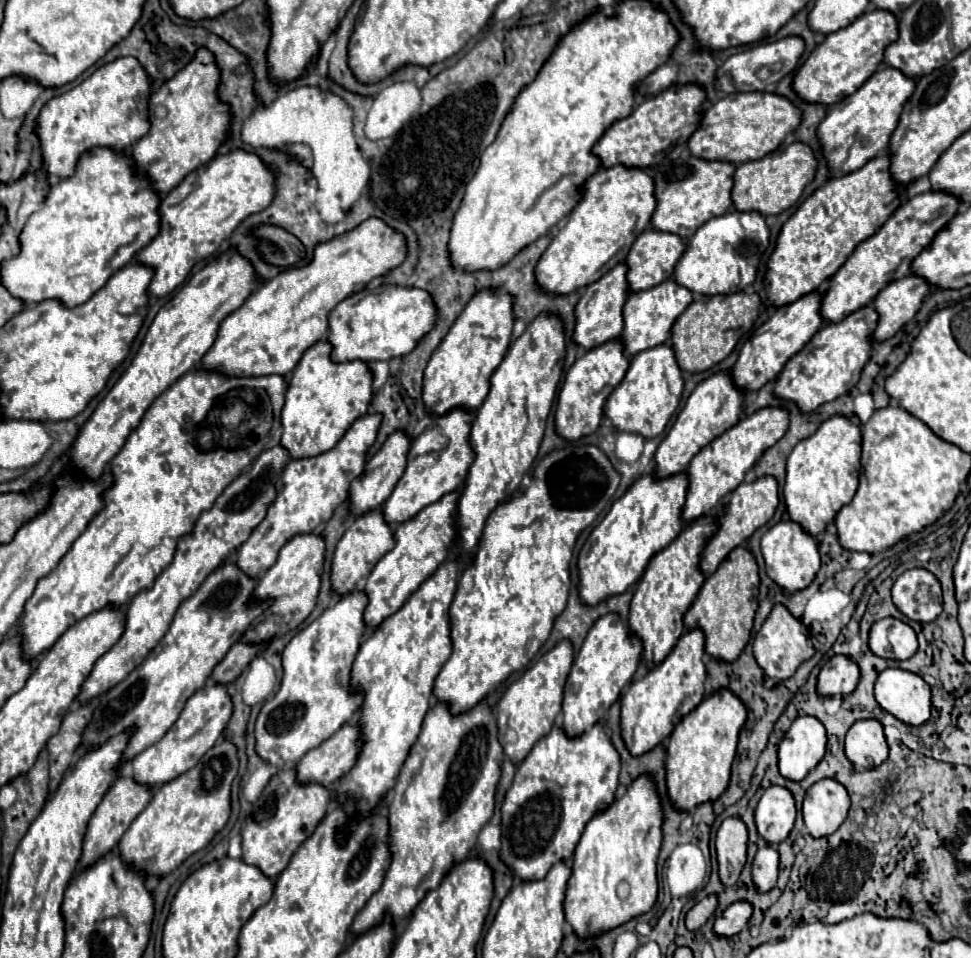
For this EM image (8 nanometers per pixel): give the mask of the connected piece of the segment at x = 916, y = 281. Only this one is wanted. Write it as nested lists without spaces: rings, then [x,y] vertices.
[[[907,275],[887,285],[873,301],[877,311],[877,327],[871,333],[871,341],[891,339],[909,319],[915,317],[923,297],[931,291],[927,281],[915,275]]]

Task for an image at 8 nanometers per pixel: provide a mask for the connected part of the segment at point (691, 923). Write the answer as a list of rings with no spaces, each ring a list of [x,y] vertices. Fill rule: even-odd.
[[[707,895],[703,901],[693,905],[685,915],[685,925],[689,931],[697,931],[717,909],[717,895]]]

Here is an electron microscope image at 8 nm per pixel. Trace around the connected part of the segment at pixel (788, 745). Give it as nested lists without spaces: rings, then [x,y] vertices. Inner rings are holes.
[[[797,717],[779,745],[779,771],[783,777],[801,781],[825,753],[827,735],[817,717]]]

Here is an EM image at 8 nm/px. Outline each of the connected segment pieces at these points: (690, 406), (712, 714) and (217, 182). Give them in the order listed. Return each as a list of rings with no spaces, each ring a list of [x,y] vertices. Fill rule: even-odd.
[[[717,373],[711,375],[709,379],[701,381],[695,391],[689,395],[685,407],[677,415],[673,427],[665,435],[665,439],[659,443],[653,461],[655,461],[655,477],[671,477],[677,473],[683,473],[689,465],[689,461],[705,447],[709,445],[715,437],[731,429],[737,421],[739,415],[743,413],[743,401],[745,395],[733,385],[729,373]]]
[[[729,689],[707,697],[695,711],[681,719],[669,737],[665,757],[667,795],[675,809],[691,811],[707,801],[717,801],[729,785],[737,735],[747,719],[745,705]]]
[[[235,149],[227,155],[221,155],[207,165],[201,165],[193,173],[189,173],[171,193],[167,193],[159,203],[159,219],[161,229],[159,233],[149,241],[147,247],[137,251],[137,263],[147,265],[153,269],[153,279],[149,283],[147,293],[155,297],[169,295],[175,287],[183,285],[185,277],[189,275],[191,267],[199,263],[205,257],[211,257],[219,249],[219,245],[233,233],[233,229],[251,213],[259,213],[267,201],[271,201],[271,193],[275,193],[275,177],[273,173],[261,163],[261,159],[253,153],[247,153],[243,149]]]

